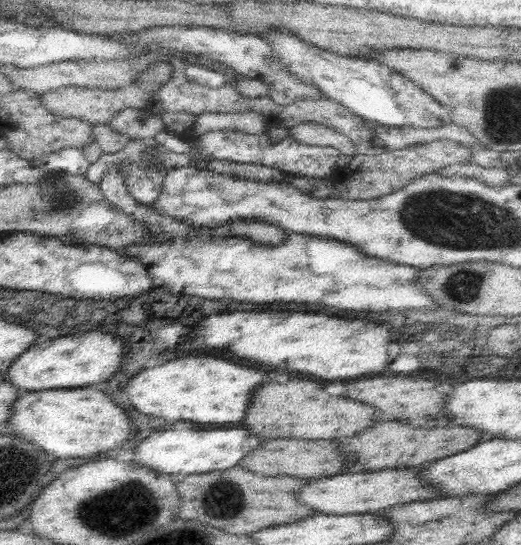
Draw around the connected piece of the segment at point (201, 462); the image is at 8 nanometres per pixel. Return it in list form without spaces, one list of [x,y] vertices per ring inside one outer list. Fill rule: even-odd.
[[[243,425],[229,427],[183,427],[181,431],[155,431],[147,439],[143,439],[133,449],[133,461],[138,467],[153,469],[171,477],[189,476],[191,473],[219,472],[233,467],[243,459],[251,449],[259,445],[259,438],[251,435]],[[175,473],[175,475],[173,475]],[[181,473],[181,475],[177,475]],[[185,473],[185,475],[183,475]]]

